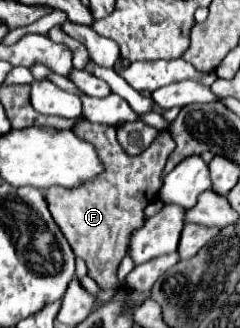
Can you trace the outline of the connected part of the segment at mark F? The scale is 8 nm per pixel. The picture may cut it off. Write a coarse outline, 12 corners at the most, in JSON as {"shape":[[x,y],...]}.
{"shape":[[79,120],[105,170],[73,190],[51,186],[55,224],[113,298],[129,234],[159,196],[175,150],[167,130],[143,154],[113,126]]}

